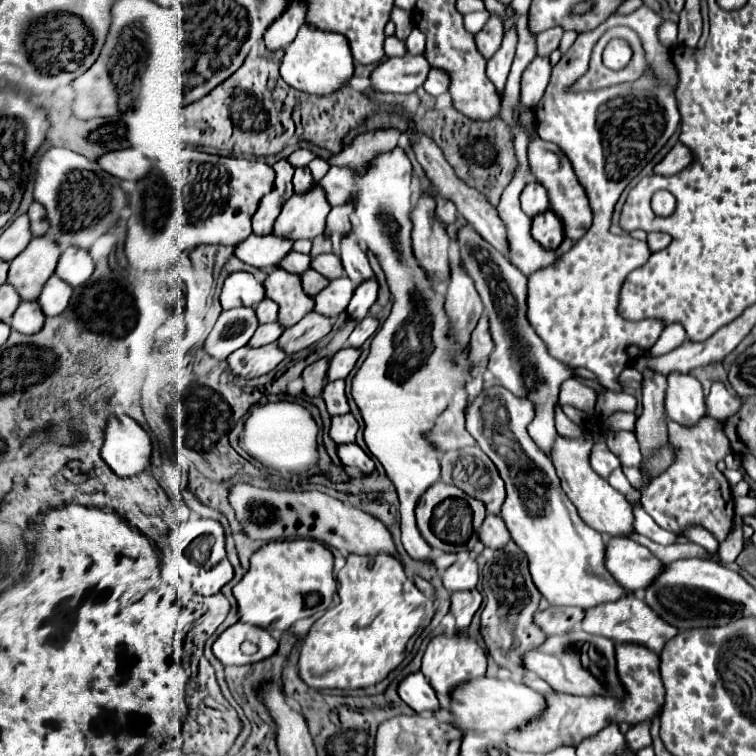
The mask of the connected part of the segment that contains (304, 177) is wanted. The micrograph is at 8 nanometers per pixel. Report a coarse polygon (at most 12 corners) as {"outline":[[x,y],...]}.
{"outline":[[308,167],[294,173],[294,193],[308,193],[314,179]]}

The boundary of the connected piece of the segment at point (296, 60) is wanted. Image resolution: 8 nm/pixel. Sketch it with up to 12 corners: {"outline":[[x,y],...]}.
{"outline":[[300,27],[280,75],[318,97],[348,85],[354,61],[338,33]]}

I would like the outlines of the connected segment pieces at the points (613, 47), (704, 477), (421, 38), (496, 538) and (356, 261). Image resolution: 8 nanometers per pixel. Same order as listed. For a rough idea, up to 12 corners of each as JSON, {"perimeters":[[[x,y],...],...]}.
{"perimeters":[[[612,39],[602,55],[608,69],[620,71],[632,59],[624,39]],[[670,421],[674,461],[642,491],[644,511],[676,535],[704,525],[724,541],[734,517],[716,463],[724,423]],[[414,27],[406,39],[406,49],[412,55],[425,51],[426,35]],[[486,515],[480,541],[502,549],[510,533],[500,515]],[[352,231],[340,237],[340,259],[354,285],[374,277]]]}

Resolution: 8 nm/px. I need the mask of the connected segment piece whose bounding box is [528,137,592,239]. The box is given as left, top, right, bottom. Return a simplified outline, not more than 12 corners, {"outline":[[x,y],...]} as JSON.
{"outline":[[540,137],[530,169],[548,189],[566,237],[592,225],[586,191],[568,157]]}

